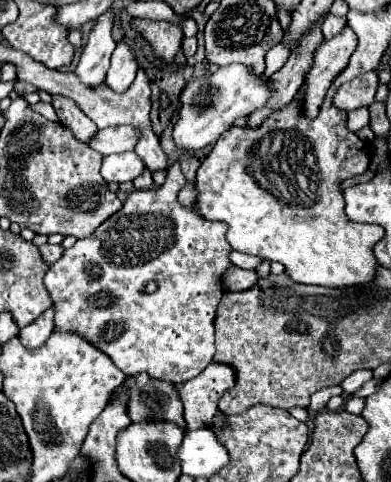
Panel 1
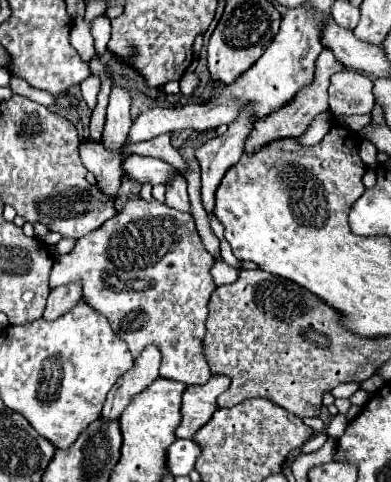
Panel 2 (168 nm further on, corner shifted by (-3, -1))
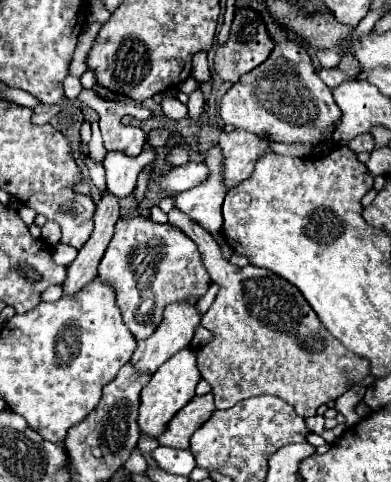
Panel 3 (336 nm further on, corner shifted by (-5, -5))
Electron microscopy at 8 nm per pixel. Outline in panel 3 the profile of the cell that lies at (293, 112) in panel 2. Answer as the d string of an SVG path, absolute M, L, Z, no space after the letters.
M232 130L228 134L222 132L218 144L226 156L224 182L228 188L246 180L254 172L258 158L272 150L268 138L260 138L244 130Z

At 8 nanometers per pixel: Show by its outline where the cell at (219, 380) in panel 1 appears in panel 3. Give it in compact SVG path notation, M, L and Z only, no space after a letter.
M204 394L204 396L194 396L168 424L166 432L158 438L162 446L172 446L172 448L188 448L190 436L214 414L214 396Z

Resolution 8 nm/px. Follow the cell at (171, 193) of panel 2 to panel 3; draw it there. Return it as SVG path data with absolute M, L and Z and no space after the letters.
M178 208L168 212L168 222L196 242L210 278L220 284L216 300L200 322L214 338L196 352L200 374L212 386L218 410L232 408L252 396L272 394L308 418L316 416L320 404L336 400L354 382L362 382L370 374L368 360L348 352L320 324L312 306L288 280L252 264L244 270L228 264L212 234L200 224L192 224Z

